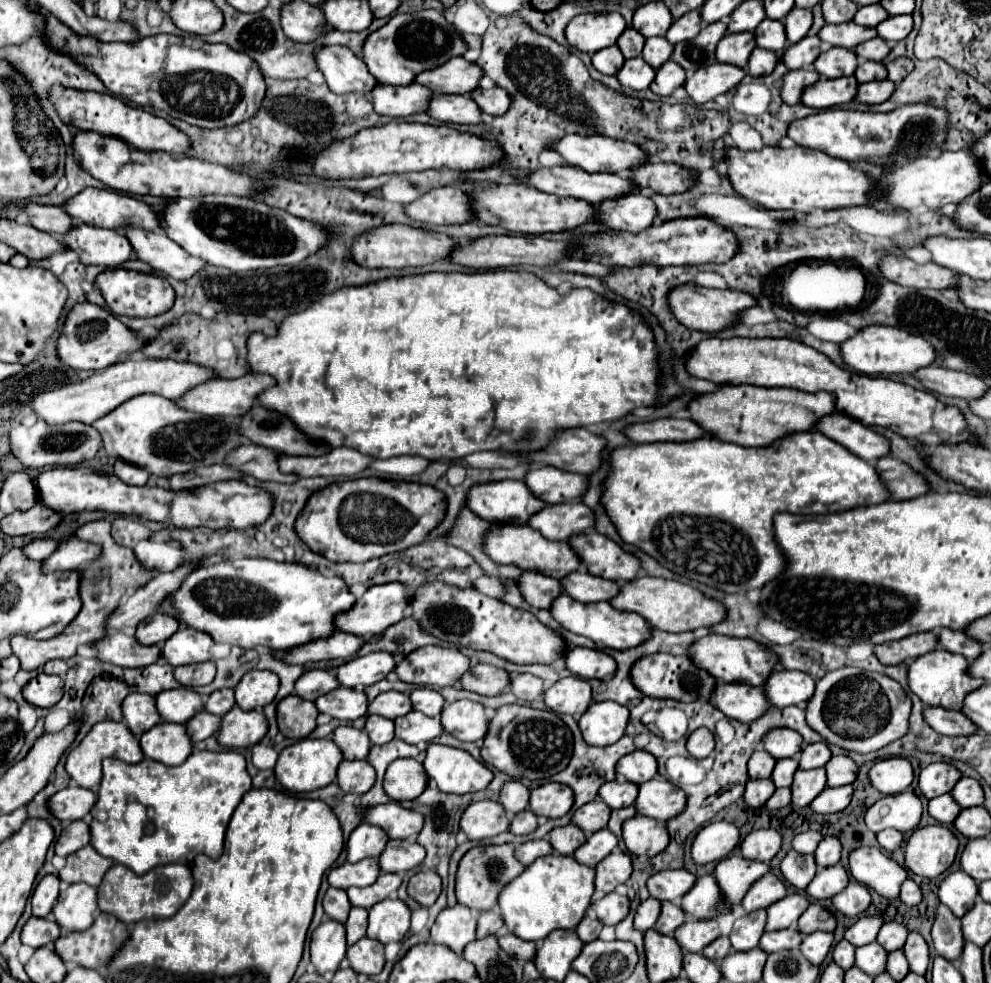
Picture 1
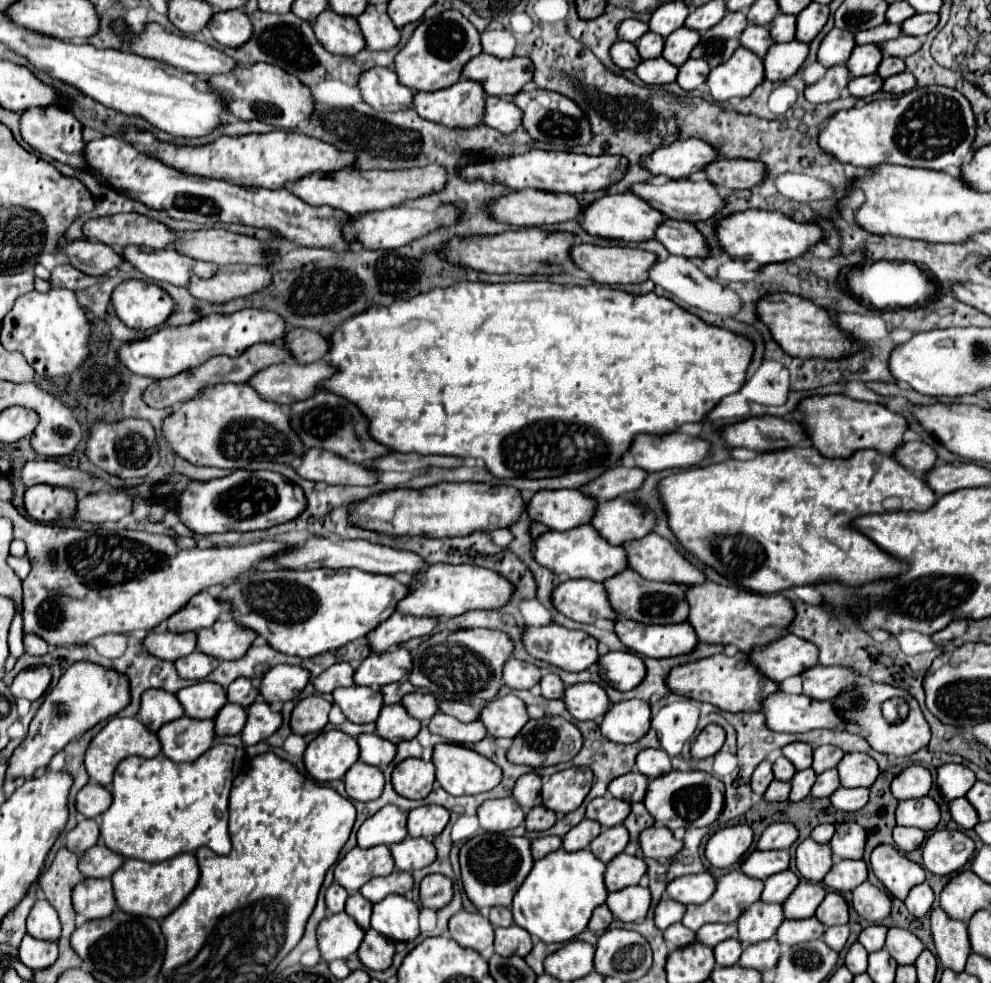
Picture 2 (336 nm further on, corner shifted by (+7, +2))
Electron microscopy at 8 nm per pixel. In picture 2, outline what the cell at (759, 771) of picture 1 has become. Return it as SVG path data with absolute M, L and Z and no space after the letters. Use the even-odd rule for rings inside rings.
M763 760L763 762L755 768L755 772L753 772L753 776L751 776L751 788L753 788L753 792L755 792L755 794L763 794L763 792L767 790L767 786L771 784L773 778L775 778L775 776L773 776L773 770L771 770L771 762L769 762L769 760Z

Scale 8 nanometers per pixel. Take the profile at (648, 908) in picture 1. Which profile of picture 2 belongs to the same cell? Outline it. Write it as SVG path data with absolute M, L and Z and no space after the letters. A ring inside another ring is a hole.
M663 896L663 898L659 900L655 912L653 912L655 924L657 924L657 928L661 928L661 930L665 930L667 926L671 926L671 924L675 924L675 922L681 922L683 914L685 914L685 906L683 906L681 902L669 900L669 896Z

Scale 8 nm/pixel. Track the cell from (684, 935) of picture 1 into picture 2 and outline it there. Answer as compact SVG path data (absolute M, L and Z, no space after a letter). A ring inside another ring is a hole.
M705 924L703 928L699 928L697 932L697 940L709 948L713 948L715 944L727 940L727 938L735 938L737 936L737 924Z

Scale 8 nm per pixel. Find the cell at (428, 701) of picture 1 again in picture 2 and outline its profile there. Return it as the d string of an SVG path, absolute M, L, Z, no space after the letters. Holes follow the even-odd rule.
M439 700L439 710L443 714L449 714L461 722L473 722L479 718L479 712L473 710L469 704L463 702L451 702L451 700Z

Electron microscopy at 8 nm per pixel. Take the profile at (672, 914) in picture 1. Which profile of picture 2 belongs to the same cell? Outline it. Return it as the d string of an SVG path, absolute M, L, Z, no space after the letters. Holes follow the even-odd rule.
M681 922L669 926L663 932L663 936L665 936L665 942L667 942L667 948L669 950L677 950L677 948L683 948L683 946L695 942L695 932L693 930L687 930Z

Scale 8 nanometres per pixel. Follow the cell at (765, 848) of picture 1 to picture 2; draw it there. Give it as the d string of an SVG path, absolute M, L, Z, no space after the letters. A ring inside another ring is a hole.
M771 824L765 828L761 834L757 848L759 850L781 850L781 848L791 848L791 844L797 840L797 828L793 824Z

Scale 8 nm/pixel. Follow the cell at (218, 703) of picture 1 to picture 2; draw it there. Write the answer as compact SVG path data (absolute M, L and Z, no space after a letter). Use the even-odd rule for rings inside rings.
M239 678L227 688L227 700L233 704L241 704L243 708L249 708L255 698L257 698L257 690L247 678Z

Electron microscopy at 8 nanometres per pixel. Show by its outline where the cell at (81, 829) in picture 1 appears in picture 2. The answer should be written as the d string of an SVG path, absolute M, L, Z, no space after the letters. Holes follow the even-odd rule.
M81 820L65 836L65 846L71 852L75 852L75 854L85 852L85 848L95 846L97 842L99 842L99 826L97 826L97 820Z

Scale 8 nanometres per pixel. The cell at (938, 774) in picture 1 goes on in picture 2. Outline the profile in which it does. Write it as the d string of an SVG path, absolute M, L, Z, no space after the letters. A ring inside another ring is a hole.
M945 764L941 768L937 768L937 788L939 788L939 794L945 802L953 800L953 798L959 798L959 796L965 796L967 790L975 784L975 774L967 768L967 766L961 766L961 764Z

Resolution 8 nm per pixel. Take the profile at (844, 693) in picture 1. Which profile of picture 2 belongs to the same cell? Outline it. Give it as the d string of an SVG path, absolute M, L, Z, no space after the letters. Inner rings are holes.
M861 678L847 692L857 692L857 730L863 734L863 738L869 742L869 746L875 748L877 752L893 754L893 756L909 756L909 754L913 754L929 744L929 738L931 738L929 724L925 722L917 700L913 696L909 696L909 692L895 688L895 686L889 686L889 684L877 684L877 682L867 680L867 678ZM893 696L903 696L905 702L909 704L909 716L899 724L889 724L881 716L881 704Z

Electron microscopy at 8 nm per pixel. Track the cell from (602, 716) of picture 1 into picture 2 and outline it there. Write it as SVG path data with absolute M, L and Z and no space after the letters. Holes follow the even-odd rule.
M623 700L609 708L603 716L601 732L607 740L617 744L631 744L643 738L649 730L651 710L643 700Z

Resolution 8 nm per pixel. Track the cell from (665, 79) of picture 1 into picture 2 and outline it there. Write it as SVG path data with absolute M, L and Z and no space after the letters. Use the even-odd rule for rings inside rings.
M689 58L683 66L679 66L677 84L683 90L695 90L699 84L705 82L707 74L709 74L709 64L705 60L693 60L693 58Z

